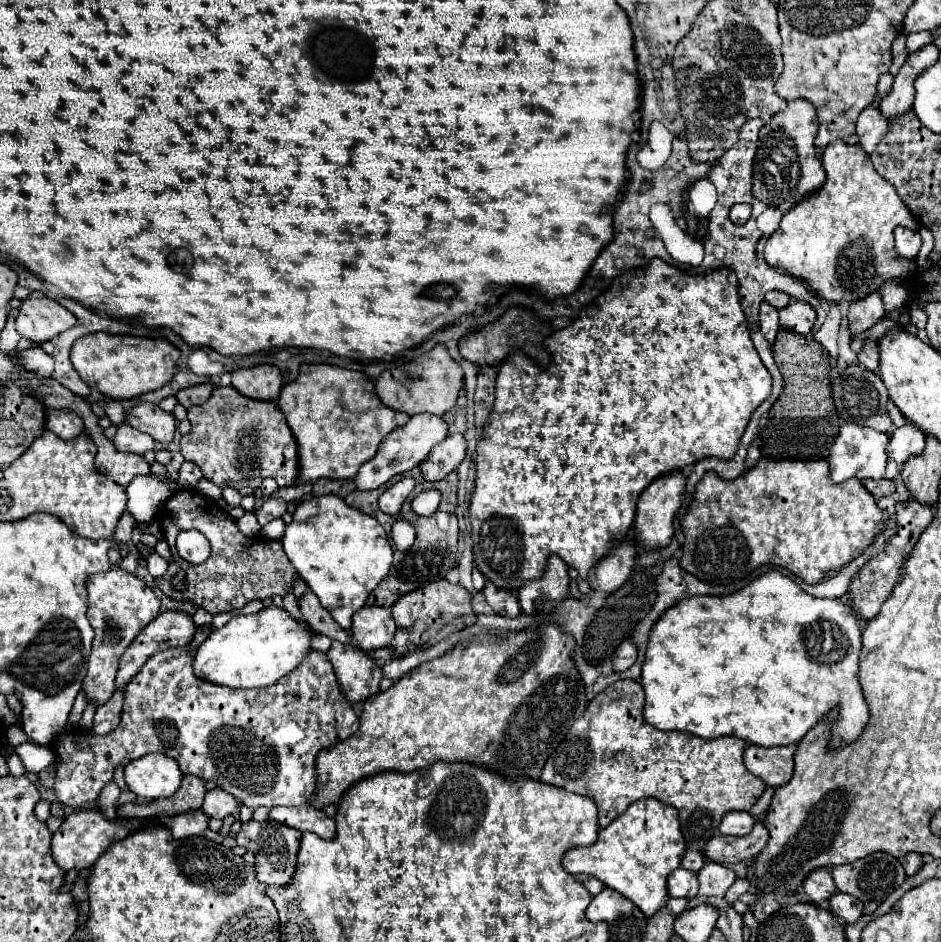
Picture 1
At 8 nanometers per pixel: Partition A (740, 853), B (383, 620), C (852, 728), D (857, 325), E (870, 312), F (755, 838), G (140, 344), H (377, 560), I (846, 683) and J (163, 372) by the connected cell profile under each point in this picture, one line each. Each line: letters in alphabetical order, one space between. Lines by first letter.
A F
B
C I
D E
G J
H

